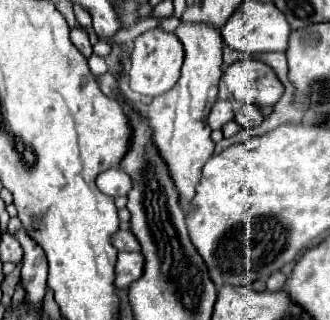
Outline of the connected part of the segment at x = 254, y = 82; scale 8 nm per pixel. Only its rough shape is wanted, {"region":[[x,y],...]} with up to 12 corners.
{"region":[[254,58],[226,68],[234,98],[258,108],[284,94],[274,70]]}

